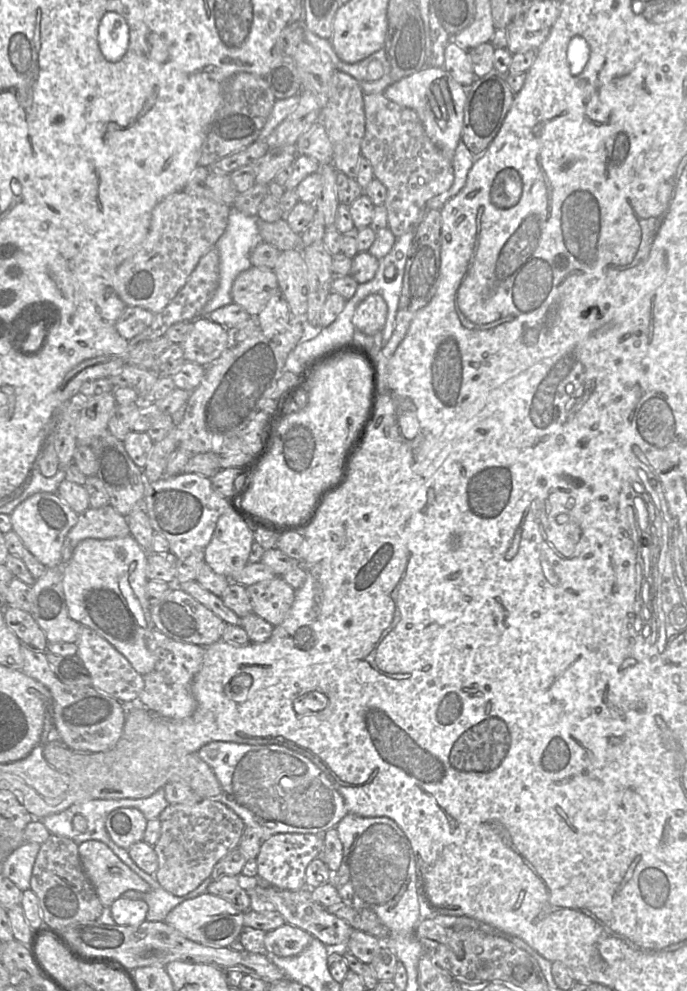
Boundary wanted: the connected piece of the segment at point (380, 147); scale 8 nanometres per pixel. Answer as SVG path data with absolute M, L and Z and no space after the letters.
M365 94L365 135L361 154L373 168L374 179L387 189L384 207L388 229L398 238L414 232L426 213L427 203L449 190L454 182L452 160L447 159L428 137L418 114L383 94Z

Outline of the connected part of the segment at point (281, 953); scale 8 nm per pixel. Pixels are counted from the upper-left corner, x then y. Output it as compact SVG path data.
M284 923L279 928L266 932L264 944L267 953L278 957L291 957L301 953L312 939L305 930Z

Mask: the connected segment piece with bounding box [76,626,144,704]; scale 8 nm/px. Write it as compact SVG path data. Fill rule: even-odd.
M86 626L80 628L76 645L76 655L90 673L91 686L121 703L138 703L139 695L144 687L144 678L120 652L94 630Z

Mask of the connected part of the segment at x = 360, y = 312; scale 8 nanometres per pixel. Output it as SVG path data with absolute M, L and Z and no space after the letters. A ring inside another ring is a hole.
M370 294L356 307L352 323L357 331L373 335L380 331L387 318L387 304L379 294Z

